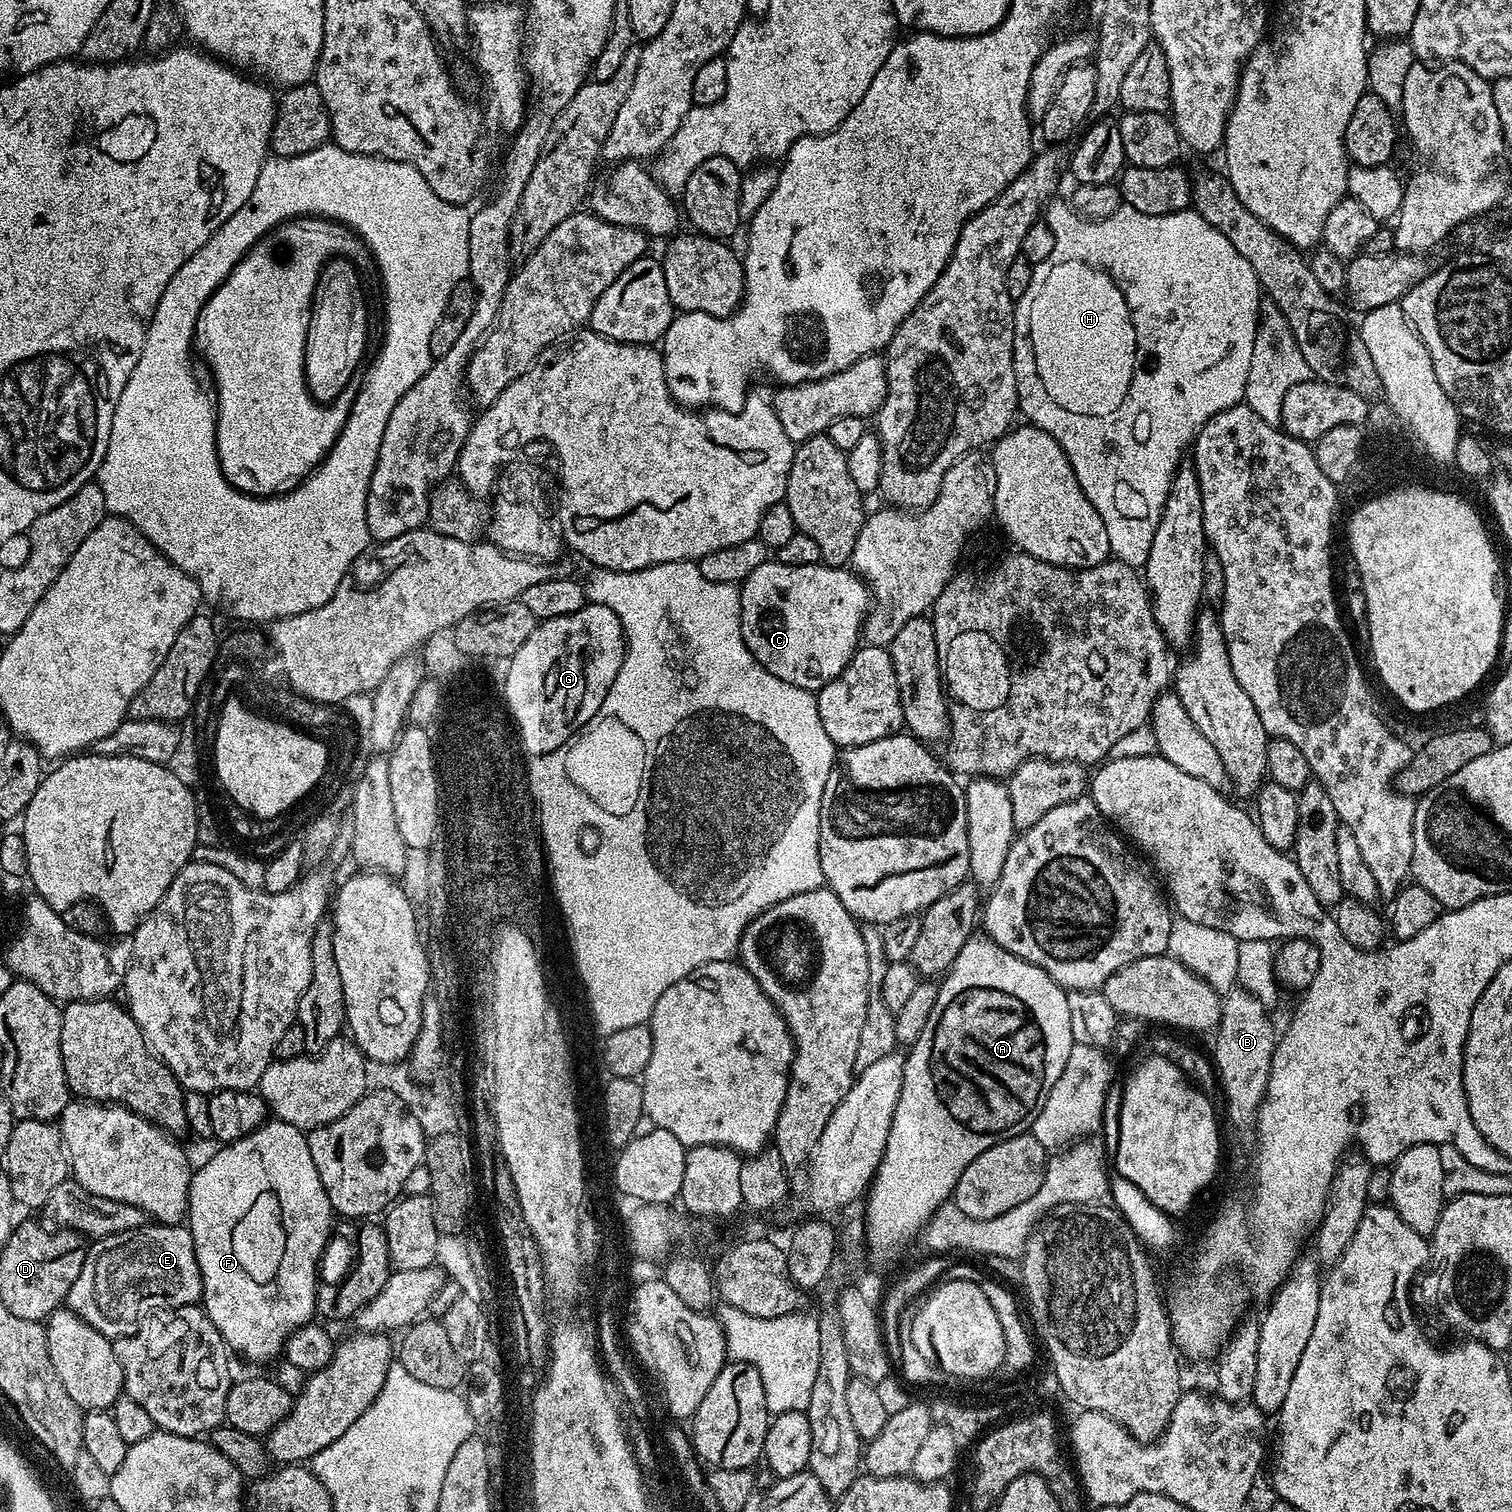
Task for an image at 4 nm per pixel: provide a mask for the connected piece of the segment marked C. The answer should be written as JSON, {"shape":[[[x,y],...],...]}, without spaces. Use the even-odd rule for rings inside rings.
{"shape":[[[769,562],[758,566],[740,588],[742,638],[754,658],[774,678],[817,693],[852,661],[862,640],[864,618],[870,607],[870,588],[855,571],[823,562],[810,566],[786,566]]]}

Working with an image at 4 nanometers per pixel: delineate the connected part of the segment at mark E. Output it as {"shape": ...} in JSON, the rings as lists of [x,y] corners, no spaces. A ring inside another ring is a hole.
{"shape":[[[162,1223],[152,1227],[156,1228],[145,1226],[129,1232],[116,1232],[112,1236],[104,1236],[101,1240],[92,1240],[87,1245],[82,1270],[78,1270],[74,1286],[70,1286],[66,1304],[89,1328],[98,1330],[103,1336],[133,1336],[135,1332],[140,1331],[147,1321],[144,1320],[147,1316],[155,1317],[173,1308],[185,1308],[188,1304],[196,1304],[204,1295],[204,1283],[192,1245],[191,1231],[184,1226]]]}

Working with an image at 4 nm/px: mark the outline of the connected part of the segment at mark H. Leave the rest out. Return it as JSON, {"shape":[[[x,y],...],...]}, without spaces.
{"shape":[[[1122,206],[1114,214],[1110,214],[1110,218],[1084,222],[1081,225],[1069,240],[1057,239],[1054,250],[1050,250],[1050,258],[1044,260],[1042,266],[1048,271],[1048,280],[1044,280],[1044,288],[1040,288],[1040,294],[1036,294],[1032,316],[1016,316],[1017,337],[1023,341],[1033,336],[1030,352],[1036,359],[1036,364],[1017,363],[1016,395],[1021,401],[1053,399],[1064,411],[1070,412],[1068,420],[1076,429],[1061,434],[1060,445],[1068,455],[1081,490],[1090,498],[1094,510],[1098,510],[1106,525],[1106,538],[1112,547],[1111,555],[1123,564],[1140,570],[1148,563],[1152,539],[1160,525],[1160,517],[1164,515],[1164,503],[1168,501],[1168,489],[1172,487],[1172,478],[1181,463],[1180,451],[1184,448],[1184,440],[1195,441],[1197,432],[1205,422],[1244,400],[1256,332],[1262,317],[1262,285],[1250,262],[1246,262],[1246,258],[1242,258],[1242,254],[1234,250],[1226,234],[1206,222],[1206,218],[1202,218],[1195,210],[1151,216]]]}

